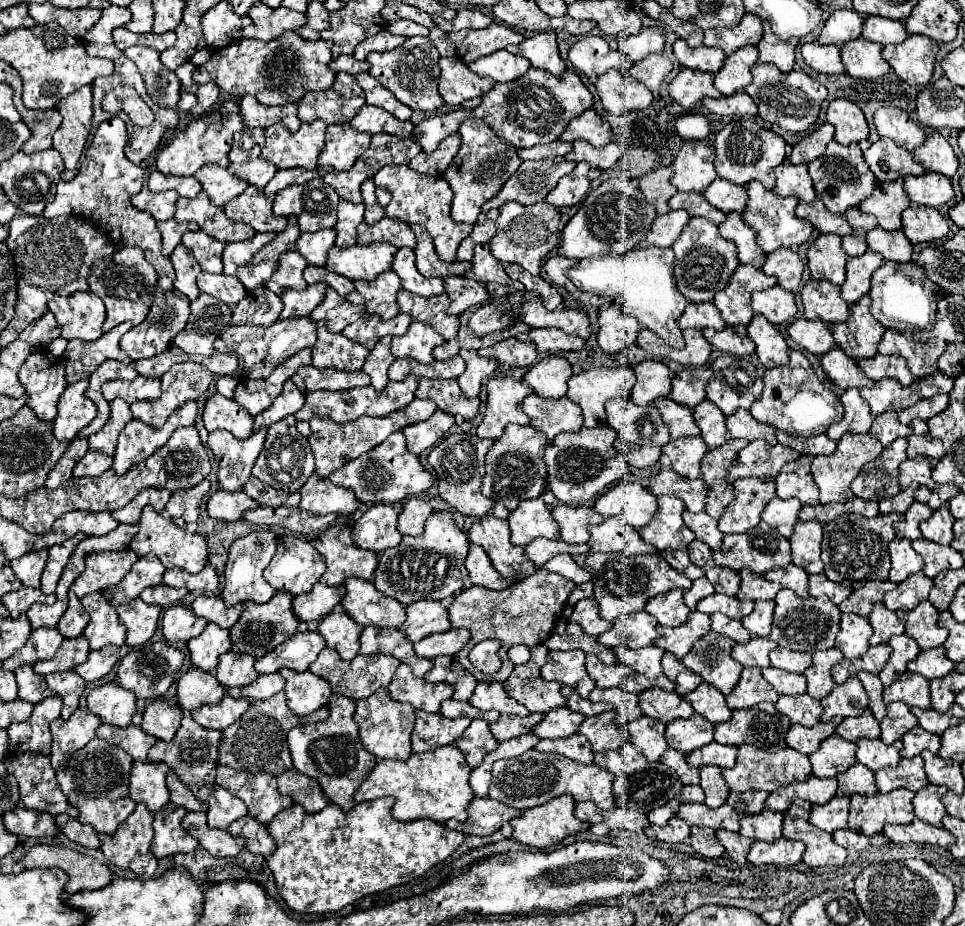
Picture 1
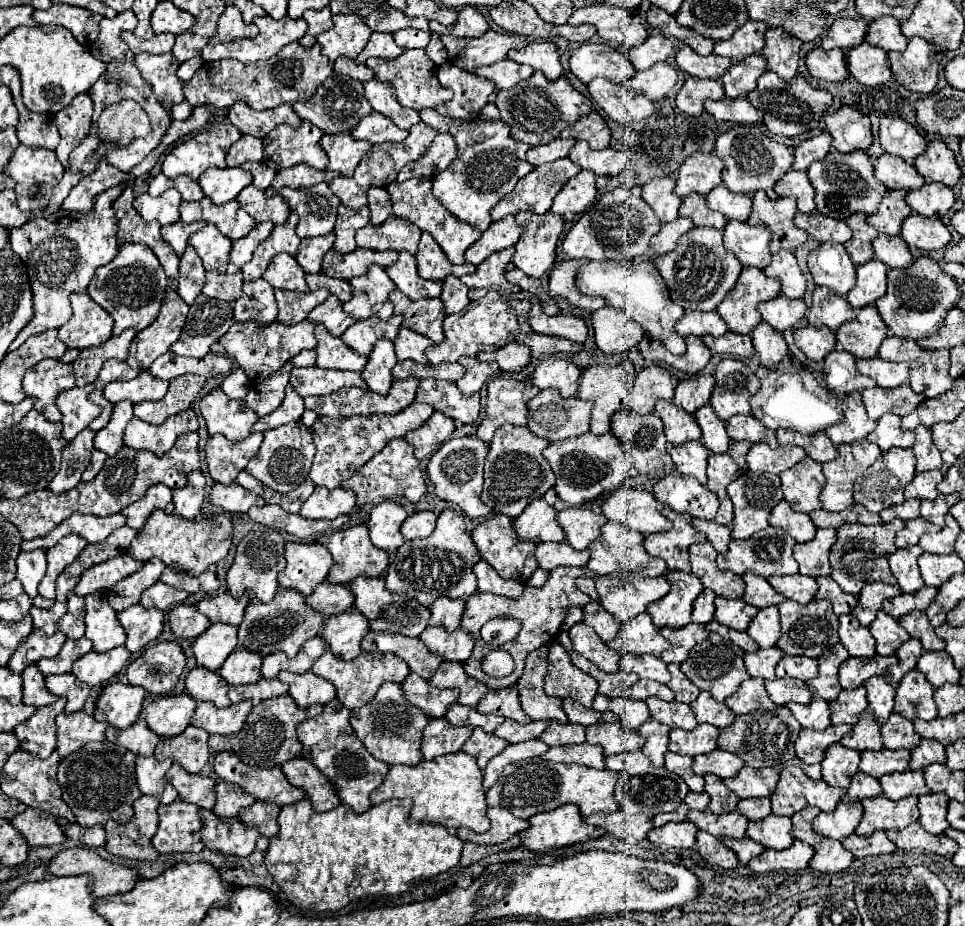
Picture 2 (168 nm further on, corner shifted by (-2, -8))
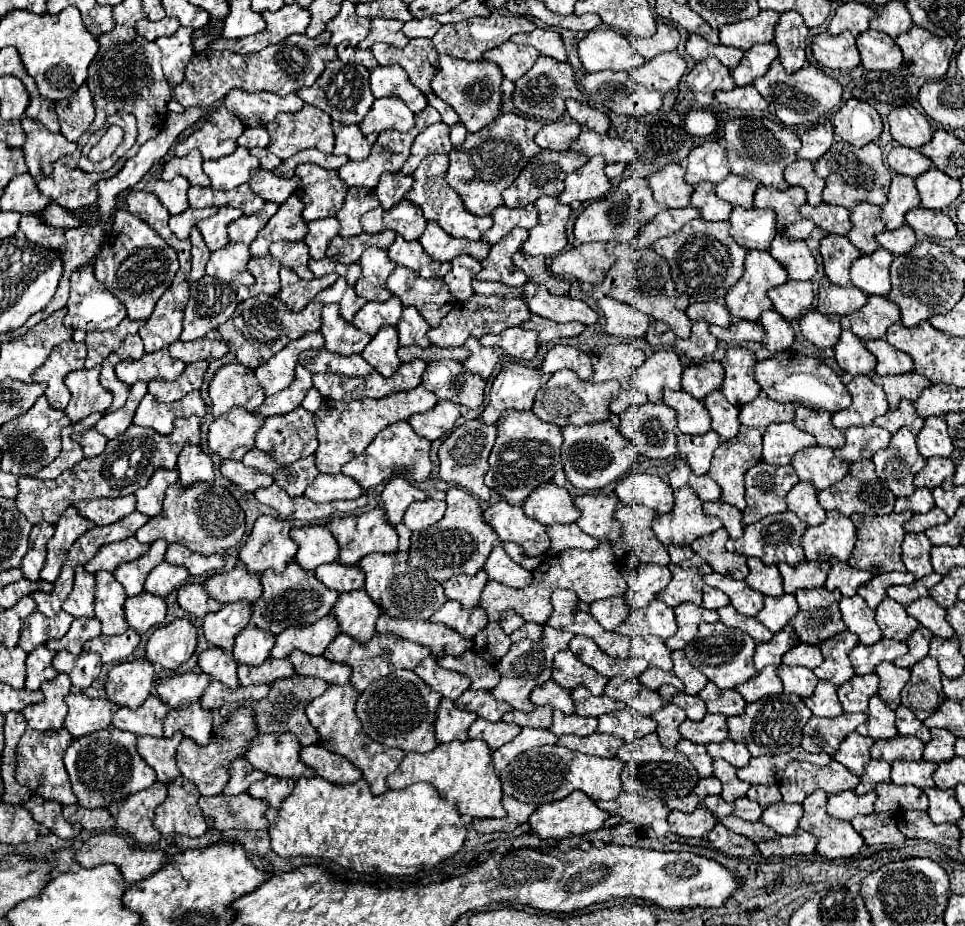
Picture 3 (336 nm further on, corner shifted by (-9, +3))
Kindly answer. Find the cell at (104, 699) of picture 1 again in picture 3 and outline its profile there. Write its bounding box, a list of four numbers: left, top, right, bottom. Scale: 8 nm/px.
[106,659,154,711]

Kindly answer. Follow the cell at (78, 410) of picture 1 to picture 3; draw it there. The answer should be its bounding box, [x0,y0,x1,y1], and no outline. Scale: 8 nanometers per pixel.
[64,367,112,423]

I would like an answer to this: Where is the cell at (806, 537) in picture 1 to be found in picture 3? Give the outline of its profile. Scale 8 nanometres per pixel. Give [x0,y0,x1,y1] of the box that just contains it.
[802,511,856,561]

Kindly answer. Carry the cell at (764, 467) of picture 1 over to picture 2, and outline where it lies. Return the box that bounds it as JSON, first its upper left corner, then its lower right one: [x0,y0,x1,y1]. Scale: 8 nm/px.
[747,442,807,474]

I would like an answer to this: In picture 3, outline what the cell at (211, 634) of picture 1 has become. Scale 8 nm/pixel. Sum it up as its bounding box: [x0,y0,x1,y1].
[202,603,252,653]

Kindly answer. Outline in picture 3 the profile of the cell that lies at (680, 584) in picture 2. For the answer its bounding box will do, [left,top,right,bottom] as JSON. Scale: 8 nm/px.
[656,547,712,607]

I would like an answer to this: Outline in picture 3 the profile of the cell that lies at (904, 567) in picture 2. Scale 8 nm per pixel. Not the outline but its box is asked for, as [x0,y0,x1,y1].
[902,533,934,579]

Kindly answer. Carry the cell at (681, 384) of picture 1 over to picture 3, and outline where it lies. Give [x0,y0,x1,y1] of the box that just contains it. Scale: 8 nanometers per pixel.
[682,361,724,399]

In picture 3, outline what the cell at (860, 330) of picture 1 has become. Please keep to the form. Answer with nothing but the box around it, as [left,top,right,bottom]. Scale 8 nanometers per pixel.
[848,297,900,341]

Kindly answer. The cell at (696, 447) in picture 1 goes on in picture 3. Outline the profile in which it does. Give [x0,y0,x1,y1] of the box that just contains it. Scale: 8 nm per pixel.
[678,431,720,475]

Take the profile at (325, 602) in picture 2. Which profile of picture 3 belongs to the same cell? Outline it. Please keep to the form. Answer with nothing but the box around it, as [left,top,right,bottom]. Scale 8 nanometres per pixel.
[314,563,364,593]

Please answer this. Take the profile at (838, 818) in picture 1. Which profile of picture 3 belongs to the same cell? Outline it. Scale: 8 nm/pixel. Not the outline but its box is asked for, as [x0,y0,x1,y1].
[828,791,876,821]

